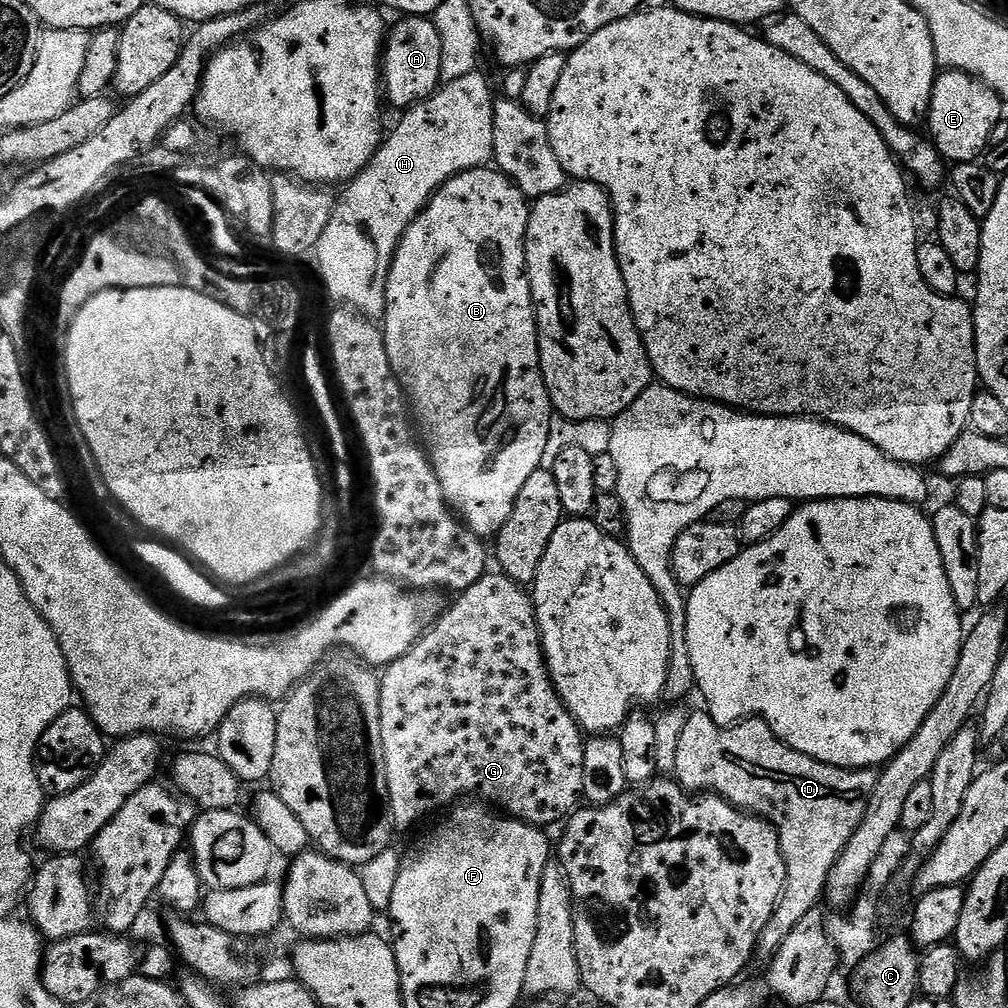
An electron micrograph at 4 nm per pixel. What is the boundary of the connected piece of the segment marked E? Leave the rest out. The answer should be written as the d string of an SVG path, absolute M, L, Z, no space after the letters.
M944 70L937 75L932 87L932 100L928 104L928 114L926 117L927 135L930 137L932 145L938 149L945 161L957 164L971 164L979 161L987 153L990 133L1000 120L1005 119L1005 101L1000 99L1000 95L988 84L984 84L977 76L971 76L965 72L953 72Z

